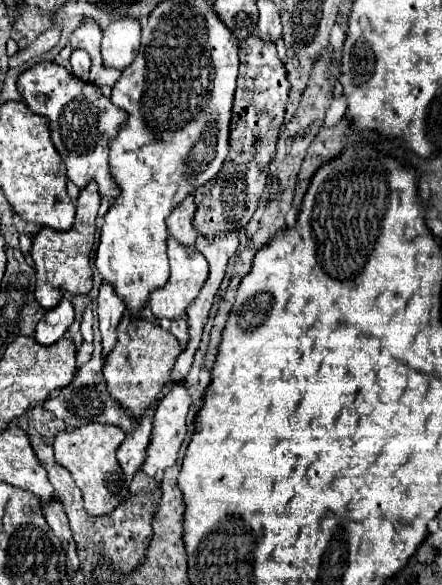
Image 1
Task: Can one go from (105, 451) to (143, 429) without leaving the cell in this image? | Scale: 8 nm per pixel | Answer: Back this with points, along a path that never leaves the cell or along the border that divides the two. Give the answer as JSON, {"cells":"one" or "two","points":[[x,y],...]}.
{"cells":"two","points":[[126,433],[125,441],[119,446],[116,457],[122,473],[129,478]]}

